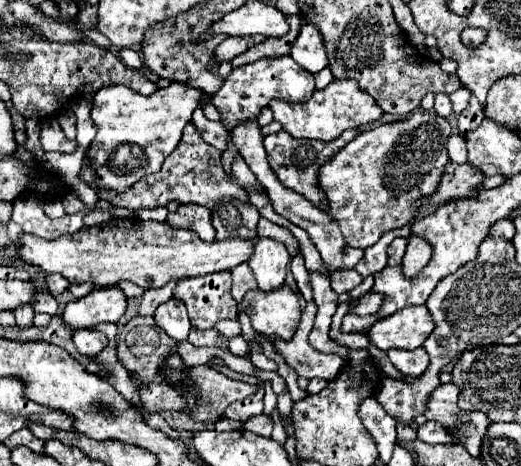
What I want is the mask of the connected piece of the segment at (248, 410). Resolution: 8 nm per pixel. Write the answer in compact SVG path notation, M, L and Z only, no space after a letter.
M258 389L256 393L248 395L246 399L228 405L228 409L226 409L224 415L228 419L232 419L232 421L246 421L246 419L250 419L254 415L260 415L264 411L262 397L264 397L264 389Z

